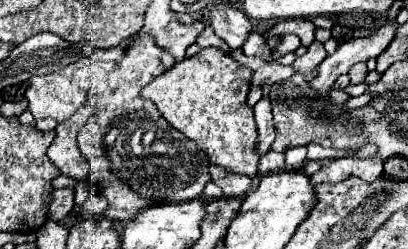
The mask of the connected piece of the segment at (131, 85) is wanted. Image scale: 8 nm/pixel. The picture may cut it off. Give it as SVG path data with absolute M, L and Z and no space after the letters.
M141 38L133 42L127 48L127 54L119 62L99 62L95 58L79 58L77 62L69 64L67 68L61 68L53 74L47 76L33 76L29 80L29 86L25 90L25 98L29 100L29 110L39 118L55 118L55 120L65 120L69 118L91 94L93 96L93 110L95 116L89 118L89 122L79 130L77 134L77 144L91 164L91 176L93 182L99 186L99 190L105 194L109 206L103 212L105 218L113 222L129 222L137 212L143 208L149 208L153 204L179 204L179 202L189 202L201 196L205 184L211 180L209 178L209 162L205 152L197 148L195 142L187 140L181 132L177 132L173 126L165 122L163 116L159 116L157 108L153 102L143 100L141 88L147 86L153 78L165 72L159 56L163 50L149 38Z

